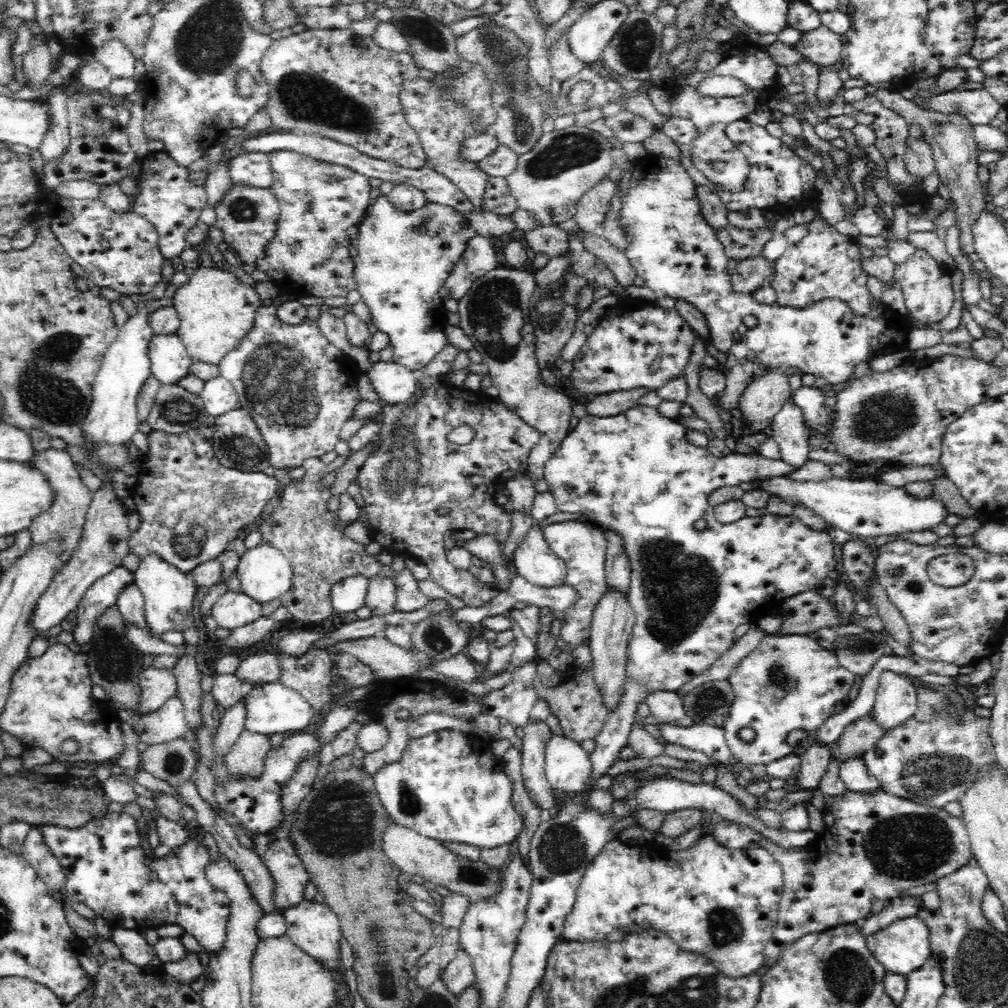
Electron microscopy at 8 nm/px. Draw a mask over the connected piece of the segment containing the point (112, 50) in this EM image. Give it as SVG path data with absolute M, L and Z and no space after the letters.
M112 38L101 47L90 52L93 58L101 62L113 78L132 78L134 62L137 58L126 48L120 39Z

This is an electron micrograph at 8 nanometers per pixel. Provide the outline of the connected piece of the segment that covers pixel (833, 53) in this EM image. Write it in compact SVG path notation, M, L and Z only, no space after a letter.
M824 25L804 33L794 47L804 58L822 68L833 66L840 60L843 49L841 35L834 34Z

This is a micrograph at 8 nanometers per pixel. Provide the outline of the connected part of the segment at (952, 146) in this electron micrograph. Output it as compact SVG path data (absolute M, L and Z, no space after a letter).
M877 89L873 94L882 101L882 105L886 108L890 108L904 117L908 124L919 124L921 126L923 136L933 150L935 171L938 173L941 182L950 190L952 201L956 204L960 251L966 253L966 255L975 252L973 225L980 214L990 205L988 195L984 190L984 183L976 175L979 166L976 158L978 158L980 150L978 150L978 143L974 139L974 125L958 112L944 114L933 109L926 110L912 100L902 97L900 93Z

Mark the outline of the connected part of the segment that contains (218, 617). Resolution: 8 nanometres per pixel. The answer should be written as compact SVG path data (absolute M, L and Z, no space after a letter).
M228 590L213 605L211 614L218 627L232 630L258 620L262 616L262 605L241 590Z

